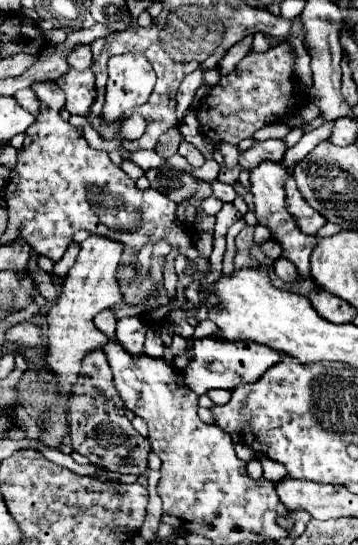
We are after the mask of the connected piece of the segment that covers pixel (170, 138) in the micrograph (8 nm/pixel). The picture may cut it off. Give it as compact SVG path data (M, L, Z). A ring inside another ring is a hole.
M169 129L167 133L163 133L163 135L159 137L159 143L157 143L155 151L157 151L163 159L167 159L167 155L171 157L171 155L177 151L177 147L179 147L179 129ZM167 149L169 149L169 153L163 153L163 151L167 151Z

